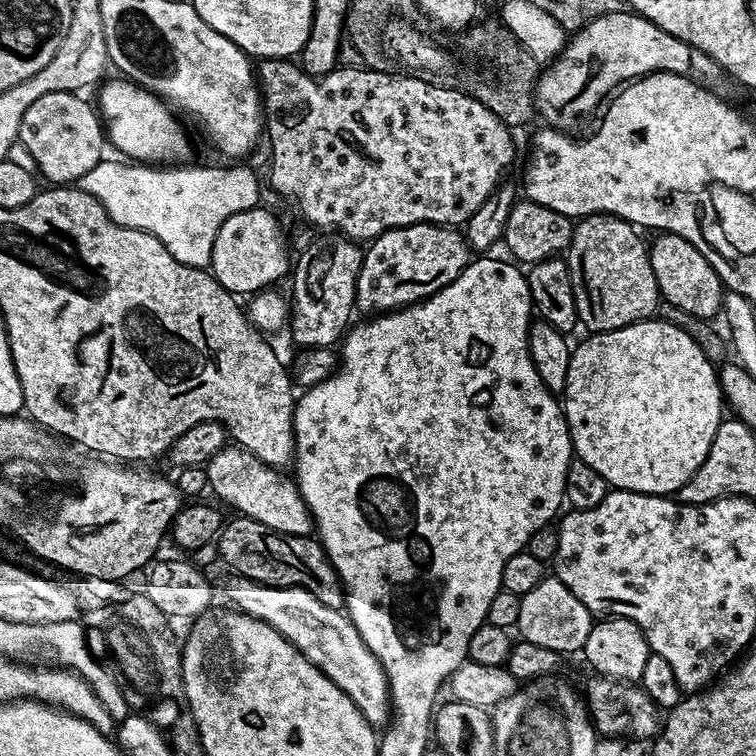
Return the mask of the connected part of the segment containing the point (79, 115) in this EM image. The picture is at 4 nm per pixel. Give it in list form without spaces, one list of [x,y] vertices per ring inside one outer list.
[[[55,92],[54,94],[42,94],[26,114],[22,114],[24,127],[20,133],[18,143],[26,146],[36,163],[36,172],[48,179],[47,183],[52,186],[72,186],[84,177],[87,172],[94,170],[94,166],[100,163],[105,155],[106,129],[98,115],[97,109],[92,108],[84,101],[83,95],[74,92]]]

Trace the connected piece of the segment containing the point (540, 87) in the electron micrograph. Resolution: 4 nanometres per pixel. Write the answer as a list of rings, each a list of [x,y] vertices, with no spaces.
[[[621,10],[614,14],[595,16],[565,43],[564,51],[540,72],[535,88],[535,111],[540,116],[544,115],[545,125],[567,134],[579,126],[580,119],[587,112],[594,111],[600,103],[603,105],[606,98],[611,97],[617,89],[641,76],[647,76],[649,72],[673,72],[685,76],[725,98],[731,97],[732,88],[734,89],[732,77],[714,58],[680,41],[673,34],[668,34],[644,16],[637,15],[632,10]]]

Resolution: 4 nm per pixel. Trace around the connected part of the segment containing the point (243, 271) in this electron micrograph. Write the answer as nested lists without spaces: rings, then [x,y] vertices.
[[[257,206],[250,210],[242,210],[226,222],[222,222],[222,230],[218,230],[218,238],[214,238],[214,250],[212,251],[212,262],[210,271],[215,280],[227,291],[233,294],[248,292],[255,294],[271,289],[275,280],[280,280],[289,275],[290,256],[284,249],[284,236],[280,233],[280,224],[276,221],[276,216],[272,212],[267,212],[264,206]]]

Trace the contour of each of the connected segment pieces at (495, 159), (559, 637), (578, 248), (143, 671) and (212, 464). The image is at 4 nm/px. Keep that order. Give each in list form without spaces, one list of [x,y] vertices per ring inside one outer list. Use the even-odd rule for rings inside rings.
[[[264,58],[255,65],[254,71],[258,81],[258,87],[260,89],[260,95],[262,97],[262,103],[264,105],[264,122],[266,125],[266,144],[268,140],[268,148],[272,151],[272,169],[268,172],[268,180],[272,183],[272,188],[280,196],[285,196],[288,200],[293,200],[296,203],[296,208],[313,224],[314,227],[320,228],[316,230],[323,230],[328,234],[339,234],[341,236],[347,236],[349,240],[357,242],[371,242],[376,237],[382,235],[386,230],[391,228],[401,228],[402,226],[410,226],[411,224],[443,224],[445,226],[460,226],[463,225],[474,214],[474,210],[478,210],[478,206],[482,206],[482,202],[486,202],[486,198],[490,198],[492,192],[497,191],[498,185],[505,179],[504,171],[512,164],[512,155],[515,154],[516,148],[512,145],[513,133],[509,127],[504,125],[502,121],[491,113],[480,101],[476,101],[474,97],[468,96],[465,92],[460,92],[458,89],[454,90],[438,90],[438,88],[432,85],[428,81],[421,79],[419,75],[408,74],[412,76],[396,76],[395,71],[391,72],[375,72],[372,69],[365,68],[363,66],[356,66],[356,68],[343,68],[343,66],[337,66],[328,72],[326,75],[317,77],[310,75],[309,72],[304,71],[303,67],[299,63],[293,62],[288,58]]]
[[[545,575],[534,590],[520,597],[518,622],[515,627],[526,642],[534,642],[534,646],[546,646],[546,650],[554,650],[561,654],[579,653],[583,649],[586,638],[594,623],[594,614],[570,594],[570,590],[556,579],[555,575]]]
[[[585,216],[575,221],[572,240],[568,244],[566,259],[570,270],[570,282],[574,286],[574,302],[578,306],[580,324],[588,327],[589,333],[609,332],[622,326],[630,326],[639,320],[646,320],[657,315],[656,307],[661,307],[662,297],[654,270],[648,257],[649,245],[639,236],[633,225],[616,216]]]
[[[85,576],[73,581],[70,589],[80,607],[83,623],[89,629],[100,628],[108,639],[109,654],[116,656],[117,668],[113,667],[111,674],[120,683],[122,698],[126,698],[129,709],[144,710],[155,700],[183,701],[182,648],[178,636],[176,640],[172,633],[169,617],[139,591],[127,592],[119,580]]]
[[[239,446],[224,447],[208,461],[206,469],[207,487],[221,500],[221,505],[229,504],[230,507],[237,508],[235,511],[239,515],[262,522],[262,526],[270,526],[270,530],[295,536],[307,536],[313,531],[312,516],[300,489],[296,487],[295,479],[281,469],[272,468]]]

